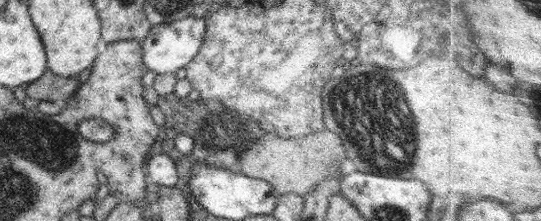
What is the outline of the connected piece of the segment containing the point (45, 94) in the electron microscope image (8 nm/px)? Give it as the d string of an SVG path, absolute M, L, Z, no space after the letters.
M47 69L42 77L25 85L24 88L30 100L36 100L38 103L45 100L65 104L75 94L79 85L78 76L60 77Z

